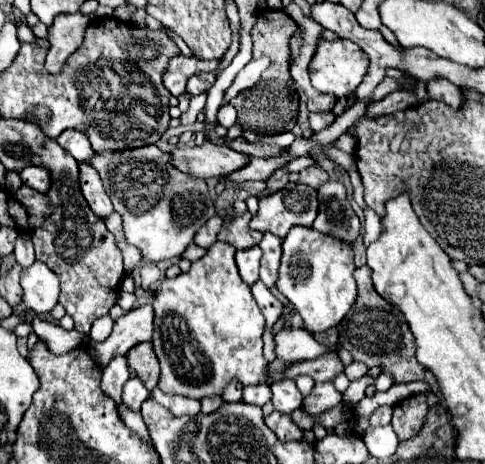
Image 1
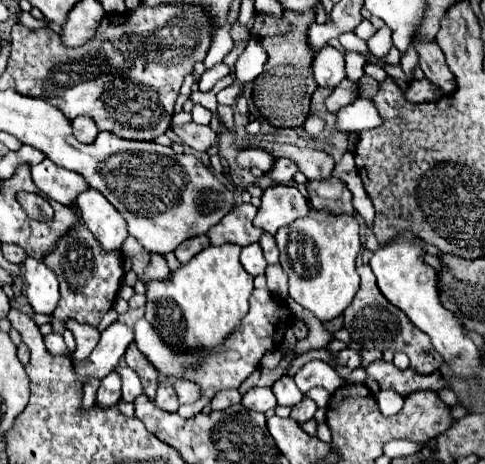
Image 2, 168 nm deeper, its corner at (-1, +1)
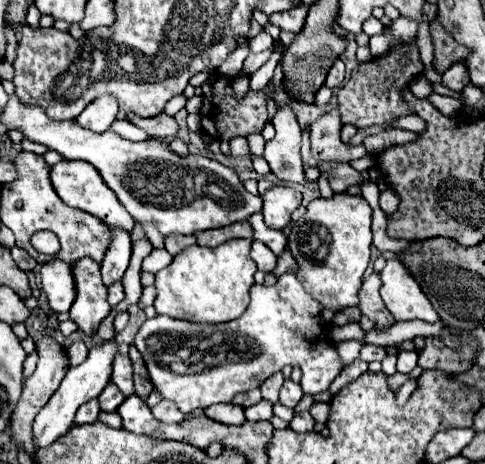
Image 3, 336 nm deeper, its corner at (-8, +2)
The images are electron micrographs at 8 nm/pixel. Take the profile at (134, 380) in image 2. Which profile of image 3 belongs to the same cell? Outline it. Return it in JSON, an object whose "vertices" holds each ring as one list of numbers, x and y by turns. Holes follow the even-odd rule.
{"vertices":[[116,354,112,382,122,390,124,396,132,396,134,394,134,370,132,370,132,362,130,362,128,356]]}

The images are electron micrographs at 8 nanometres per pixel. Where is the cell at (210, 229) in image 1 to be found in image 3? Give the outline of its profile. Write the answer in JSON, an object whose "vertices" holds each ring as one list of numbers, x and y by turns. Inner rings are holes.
{"vertices":[[168,236,164,242,166,242,166,250,168,250,172,256,176,256,176,254,180,254,182,250,186,250,188,246,196,244,196,238,194,238,194,236]]}

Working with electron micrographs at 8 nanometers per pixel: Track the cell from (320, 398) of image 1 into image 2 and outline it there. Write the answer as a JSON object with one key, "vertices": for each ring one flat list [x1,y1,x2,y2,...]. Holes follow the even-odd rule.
{"vertices":[[305,397,303,401,299,401,299,403,293,407,293,411,291,411,291,419,297,421,297,423,305,423,305,421,313,419,315,411,317,411,317,405,315,405,311,399]]}

